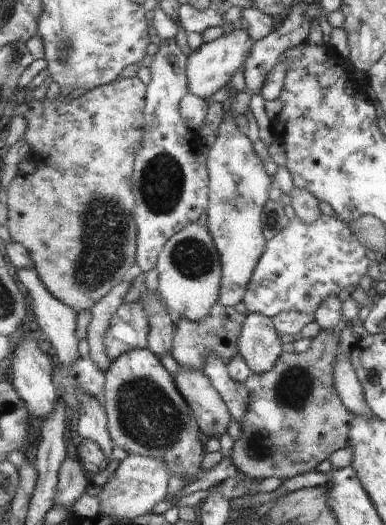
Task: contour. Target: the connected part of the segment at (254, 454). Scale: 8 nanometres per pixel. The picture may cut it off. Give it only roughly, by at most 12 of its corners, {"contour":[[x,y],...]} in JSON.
{"contour":[[338,333],[252,373],[231,457],[255,480],[348,446]]}

